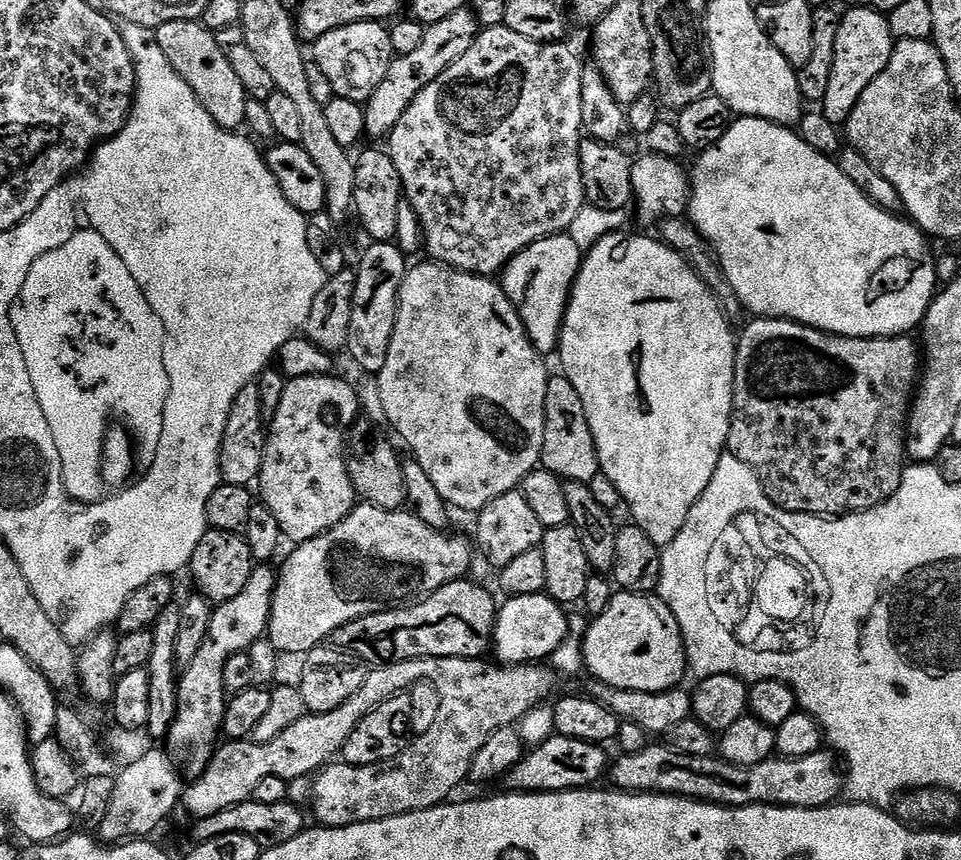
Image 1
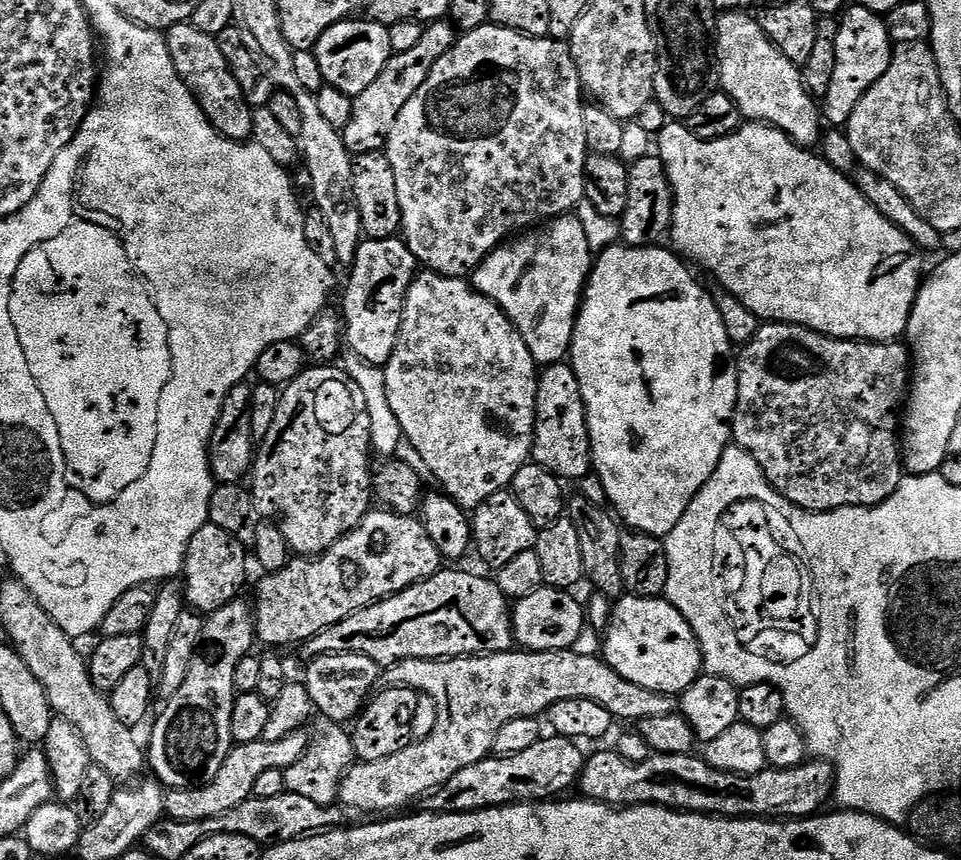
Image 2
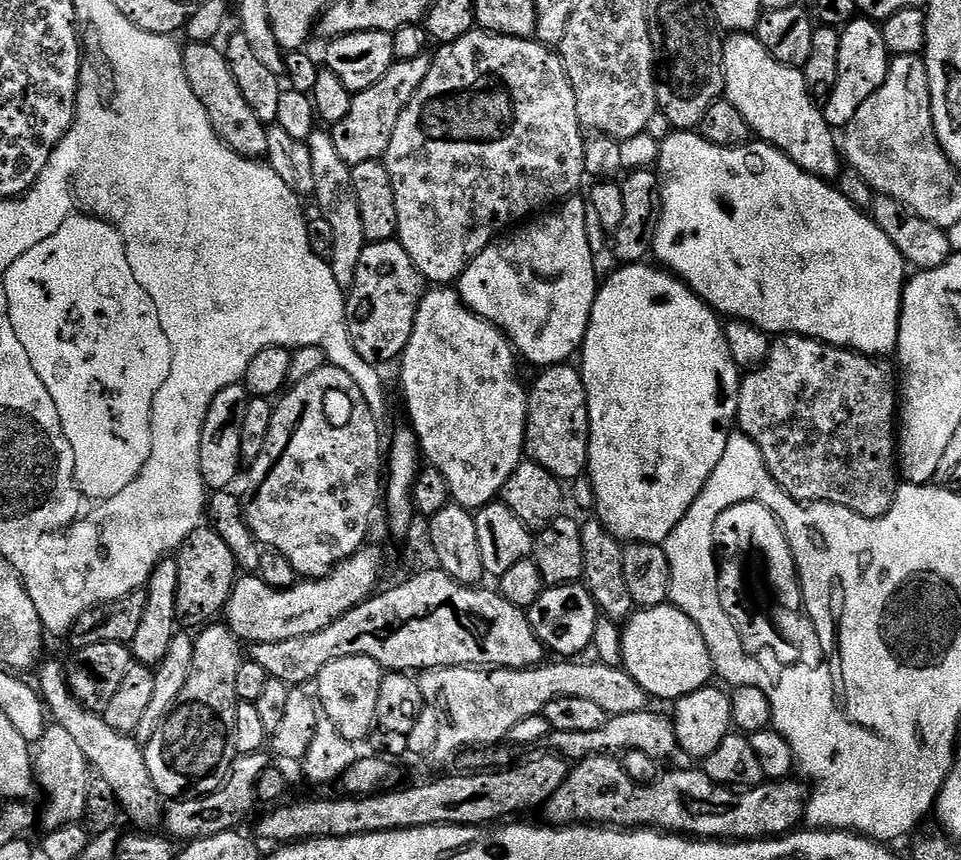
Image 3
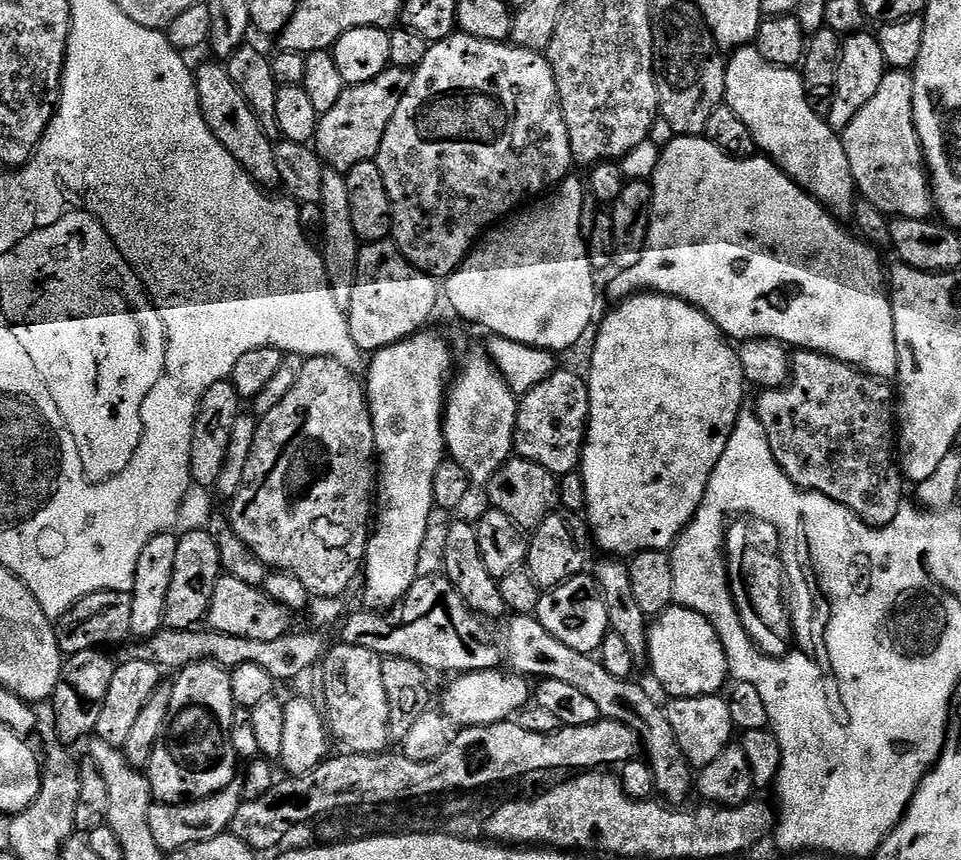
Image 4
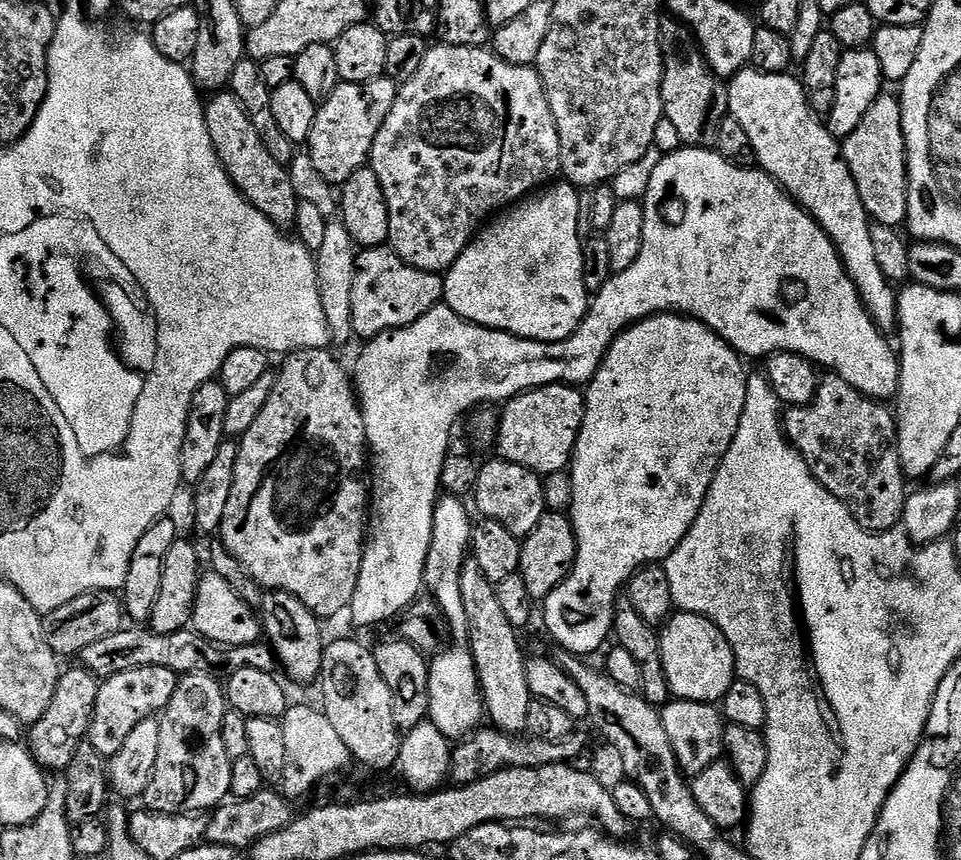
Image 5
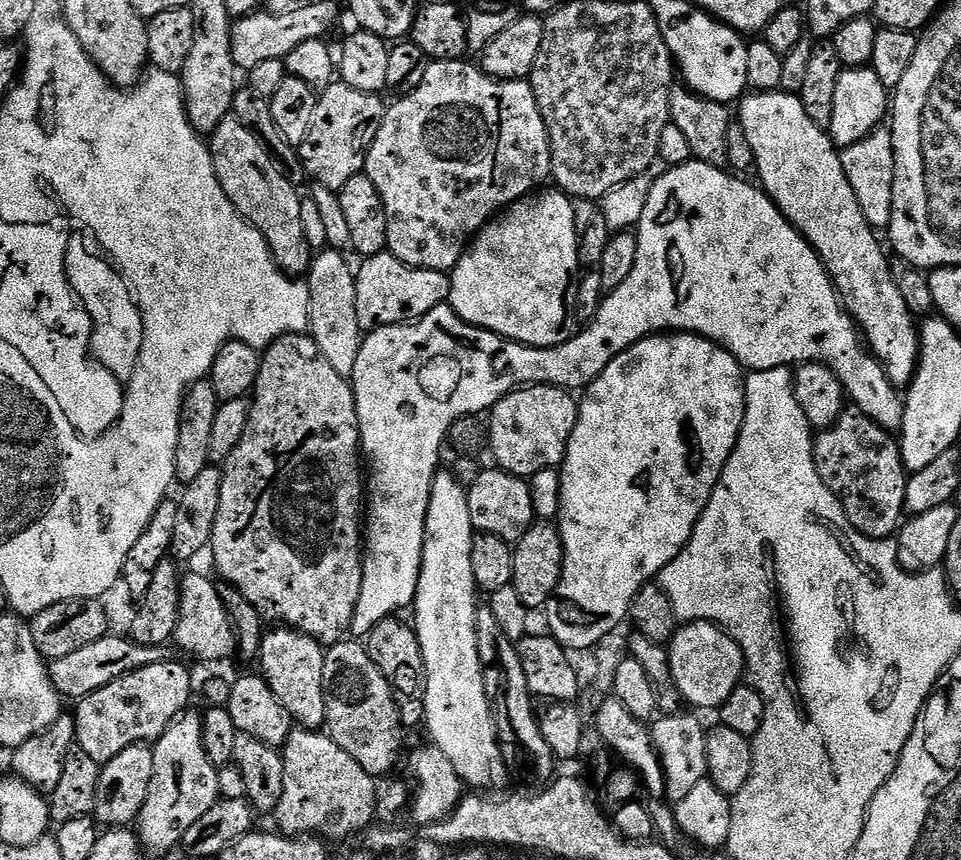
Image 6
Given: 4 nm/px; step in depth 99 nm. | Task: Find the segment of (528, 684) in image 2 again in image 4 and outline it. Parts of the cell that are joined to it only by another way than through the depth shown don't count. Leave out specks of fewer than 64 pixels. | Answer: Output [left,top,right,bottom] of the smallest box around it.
[438,670,530,729]

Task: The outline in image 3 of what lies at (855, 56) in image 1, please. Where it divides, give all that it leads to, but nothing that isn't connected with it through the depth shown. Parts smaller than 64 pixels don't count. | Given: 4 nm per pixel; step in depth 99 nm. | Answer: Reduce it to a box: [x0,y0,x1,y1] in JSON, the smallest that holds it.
[822,18,890,130]

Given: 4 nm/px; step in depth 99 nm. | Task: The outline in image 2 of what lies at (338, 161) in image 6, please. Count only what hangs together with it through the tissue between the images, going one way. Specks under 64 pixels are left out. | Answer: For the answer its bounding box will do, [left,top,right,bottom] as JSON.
[342,19,457,157]

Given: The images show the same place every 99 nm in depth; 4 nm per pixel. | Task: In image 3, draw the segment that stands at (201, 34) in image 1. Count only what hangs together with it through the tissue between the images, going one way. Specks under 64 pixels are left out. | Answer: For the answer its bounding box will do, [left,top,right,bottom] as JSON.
[183,43,268,160]

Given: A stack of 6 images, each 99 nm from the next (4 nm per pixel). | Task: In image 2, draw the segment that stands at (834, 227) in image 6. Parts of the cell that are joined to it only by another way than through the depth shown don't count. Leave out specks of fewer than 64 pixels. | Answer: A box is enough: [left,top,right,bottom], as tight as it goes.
[714,10,822,149]

